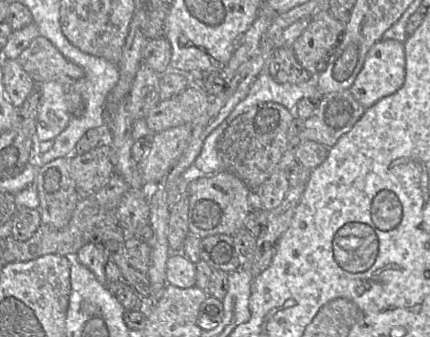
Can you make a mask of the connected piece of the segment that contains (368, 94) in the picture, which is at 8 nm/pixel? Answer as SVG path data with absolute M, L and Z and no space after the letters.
M381 39L369 50L363 68L349 91L354 99L367 109L381 99L396 93L403 86L405 75L406 59L404 43L390 39Z

